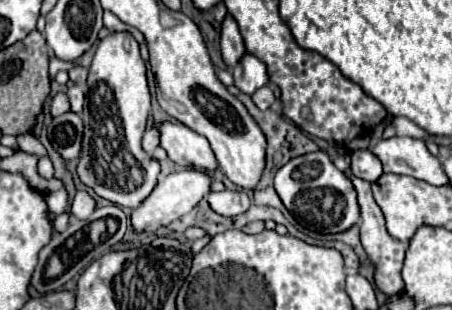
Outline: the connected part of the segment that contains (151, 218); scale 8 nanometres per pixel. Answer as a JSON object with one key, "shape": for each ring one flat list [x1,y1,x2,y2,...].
{"shape":[[182,170,168,174,162,182,156,184,156,188,142,200,138,208,130,214,130,226,134,232,156,232,160,226,168,226,176,218,182,218,188,214,208,192,210,192,210,176,200,170]]}

